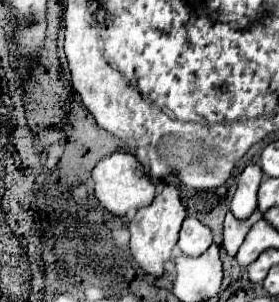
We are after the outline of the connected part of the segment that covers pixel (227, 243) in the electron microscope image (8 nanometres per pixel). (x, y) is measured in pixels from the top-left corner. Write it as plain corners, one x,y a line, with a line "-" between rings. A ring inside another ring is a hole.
255,210
255,214
253,214
249,220
245,220
245,222
235,220
235,216
233,216
231,212
225,216
223,248
225,248
225,252
227,252
229,256
235,256
235,254
237,254
237,250
241,248
241,244
243,244
247,232
249,232
251,226
253,226
257,220
261,220
261,218
263,218
263,214
261,214
259,210

